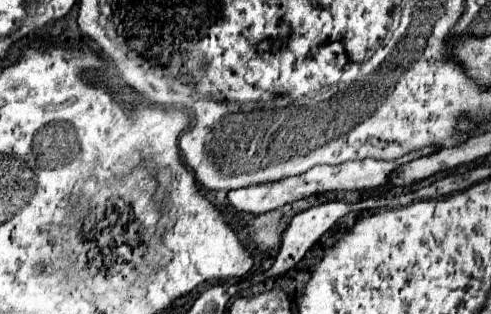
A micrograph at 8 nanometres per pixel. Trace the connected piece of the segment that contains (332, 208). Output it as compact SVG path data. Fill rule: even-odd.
M376 197L364 199L357 202L356 205L353 203L342 203L342 201L332 201L332 203L318 205L318 207L310 207L310 209L306 209L306 211L294 215L292 221L290 221L290 225L282 231L282 237L280 237L280 251L278 251L278 255L276 255L276 259L274 259L274 263L272 263L272 267L270 267L268 271L264 271L262 277L264 277L264 279L266 279L266 277L276 277L276 275L288 271L290 267L294 267L294 265L304 257L304 253L312 247L312 243L316 243L316 241L320 239L322 231L326 231L328 227L333 227L341 217L344 217L352 211L373 210L368 209L368 207L364 209L364 201L368 201L368 199L376 199ZM308 235L310 235L310 237L308 237Z

